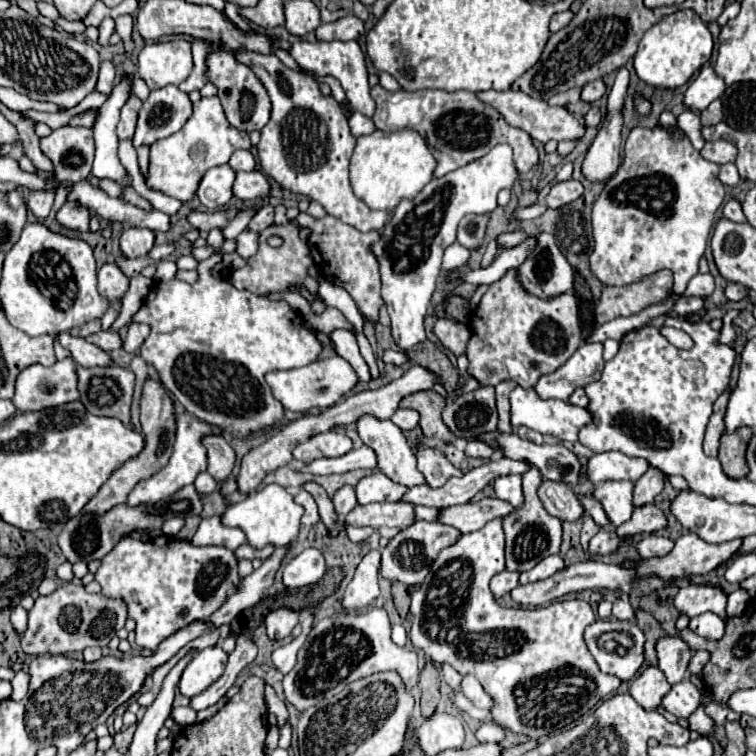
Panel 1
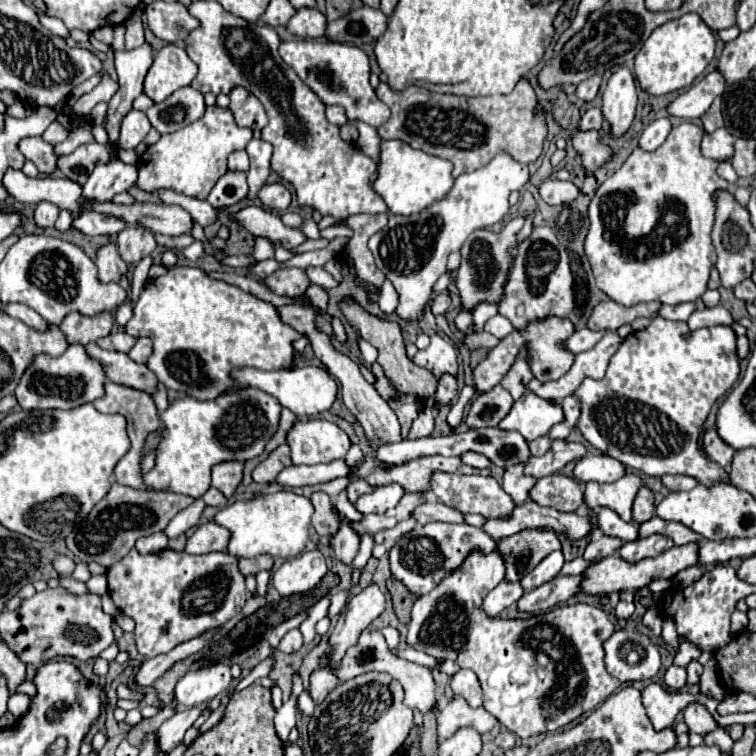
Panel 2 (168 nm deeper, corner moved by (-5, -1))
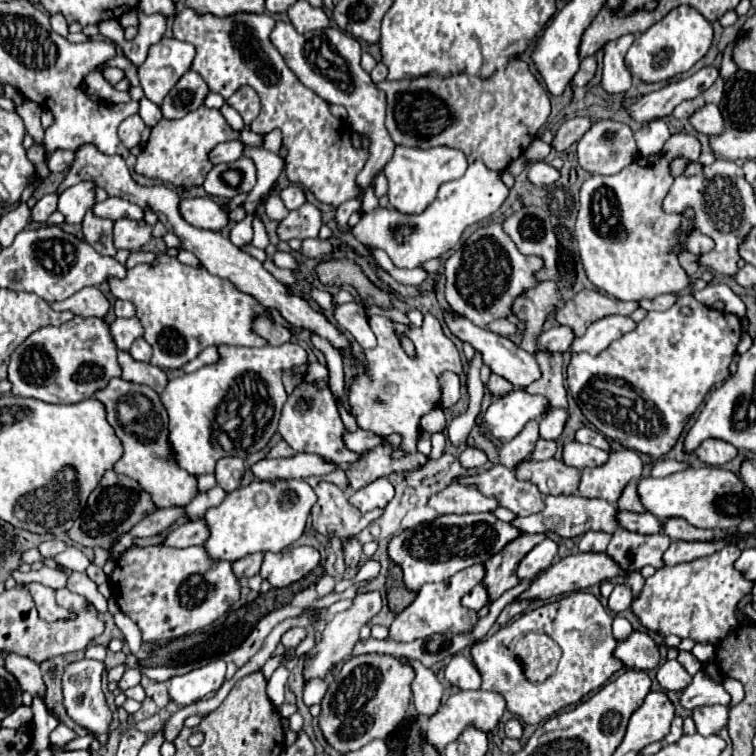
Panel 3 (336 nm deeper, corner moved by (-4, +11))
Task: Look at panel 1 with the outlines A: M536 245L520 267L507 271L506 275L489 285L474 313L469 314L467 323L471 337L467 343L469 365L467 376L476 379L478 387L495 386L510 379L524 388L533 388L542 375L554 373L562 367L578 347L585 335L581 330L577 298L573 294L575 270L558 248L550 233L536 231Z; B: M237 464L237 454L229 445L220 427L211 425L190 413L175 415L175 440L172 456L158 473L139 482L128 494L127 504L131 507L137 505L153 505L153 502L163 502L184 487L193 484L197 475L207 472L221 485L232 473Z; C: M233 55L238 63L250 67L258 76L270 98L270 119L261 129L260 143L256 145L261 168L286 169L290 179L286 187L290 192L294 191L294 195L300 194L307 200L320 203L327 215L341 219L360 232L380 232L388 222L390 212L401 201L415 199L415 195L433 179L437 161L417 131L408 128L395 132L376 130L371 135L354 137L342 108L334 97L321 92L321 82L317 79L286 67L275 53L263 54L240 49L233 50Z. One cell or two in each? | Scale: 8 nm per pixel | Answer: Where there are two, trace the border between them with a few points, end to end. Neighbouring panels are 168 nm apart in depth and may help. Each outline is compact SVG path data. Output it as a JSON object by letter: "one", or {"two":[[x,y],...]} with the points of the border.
{"A":{"two":[[515,270],[520,285],[540,298],[547,299],[564,292],[572,292]]},"B":{"two":[[223,435],[209,435],[202,441],[206,470]]},"C":{"two":[[357,138],[349,158],[349,181],[353,192],[371,208],[383,209],[389,213]]}}

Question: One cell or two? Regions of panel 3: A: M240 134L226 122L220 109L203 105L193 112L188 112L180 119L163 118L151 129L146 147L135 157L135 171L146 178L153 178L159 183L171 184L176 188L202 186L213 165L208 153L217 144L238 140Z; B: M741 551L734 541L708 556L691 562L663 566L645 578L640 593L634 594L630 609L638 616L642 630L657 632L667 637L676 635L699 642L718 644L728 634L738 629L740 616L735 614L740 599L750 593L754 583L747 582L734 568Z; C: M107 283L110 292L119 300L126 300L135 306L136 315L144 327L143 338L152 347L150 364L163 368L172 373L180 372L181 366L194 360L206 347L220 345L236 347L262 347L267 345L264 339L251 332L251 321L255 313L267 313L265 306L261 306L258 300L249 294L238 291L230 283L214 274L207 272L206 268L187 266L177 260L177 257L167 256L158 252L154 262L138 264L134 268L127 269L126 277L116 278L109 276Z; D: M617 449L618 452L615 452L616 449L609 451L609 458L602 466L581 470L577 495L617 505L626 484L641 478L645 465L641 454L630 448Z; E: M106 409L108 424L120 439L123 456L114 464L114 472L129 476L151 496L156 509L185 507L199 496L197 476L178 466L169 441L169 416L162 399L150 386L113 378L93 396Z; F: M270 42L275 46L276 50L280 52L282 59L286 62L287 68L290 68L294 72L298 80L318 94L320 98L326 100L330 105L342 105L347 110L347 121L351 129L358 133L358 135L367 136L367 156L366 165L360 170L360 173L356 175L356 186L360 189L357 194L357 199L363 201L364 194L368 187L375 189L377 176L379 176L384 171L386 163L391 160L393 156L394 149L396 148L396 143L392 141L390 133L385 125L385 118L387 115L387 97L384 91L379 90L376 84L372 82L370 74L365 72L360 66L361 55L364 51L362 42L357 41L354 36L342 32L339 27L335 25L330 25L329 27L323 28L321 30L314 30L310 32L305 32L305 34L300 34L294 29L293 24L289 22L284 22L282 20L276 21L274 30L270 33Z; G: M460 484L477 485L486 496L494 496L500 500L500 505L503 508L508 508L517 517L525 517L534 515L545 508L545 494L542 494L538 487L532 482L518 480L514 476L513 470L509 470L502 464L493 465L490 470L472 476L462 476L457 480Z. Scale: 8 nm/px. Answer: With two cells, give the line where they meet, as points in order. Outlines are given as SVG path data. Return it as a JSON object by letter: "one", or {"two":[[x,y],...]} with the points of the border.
{"A":"one","B":"one","C":"one","D":"one","E":"one","F":"one","G":"one"}

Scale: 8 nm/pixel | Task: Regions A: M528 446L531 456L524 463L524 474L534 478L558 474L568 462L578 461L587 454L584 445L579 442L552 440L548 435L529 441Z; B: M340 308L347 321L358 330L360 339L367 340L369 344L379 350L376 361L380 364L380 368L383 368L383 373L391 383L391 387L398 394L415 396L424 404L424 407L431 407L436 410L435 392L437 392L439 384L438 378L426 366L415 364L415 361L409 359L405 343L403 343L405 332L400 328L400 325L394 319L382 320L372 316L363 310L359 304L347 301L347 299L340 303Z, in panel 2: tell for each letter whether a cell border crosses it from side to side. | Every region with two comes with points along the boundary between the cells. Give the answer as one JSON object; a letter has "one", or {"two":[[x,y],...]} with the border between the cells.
{"A":{"two":[[552,440],[548,450],[543,454],[531,455]]},"B":"one"}

